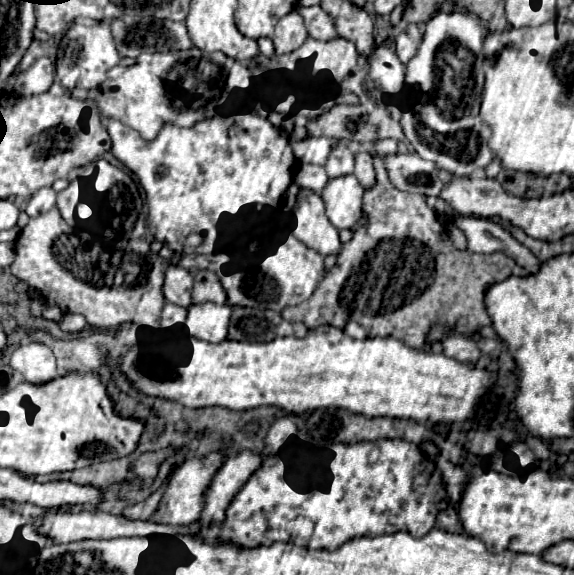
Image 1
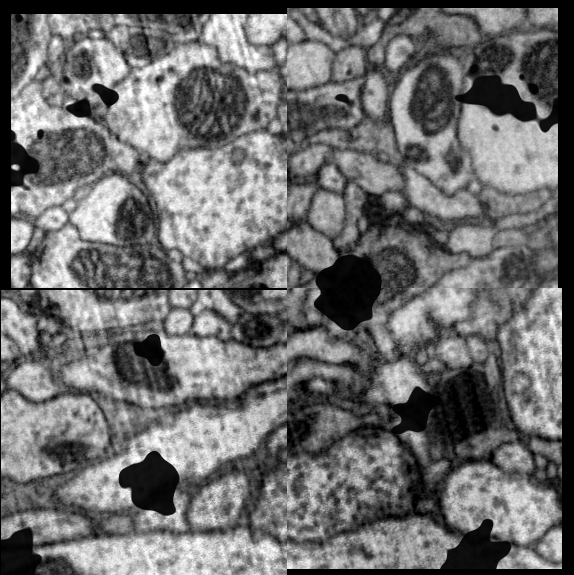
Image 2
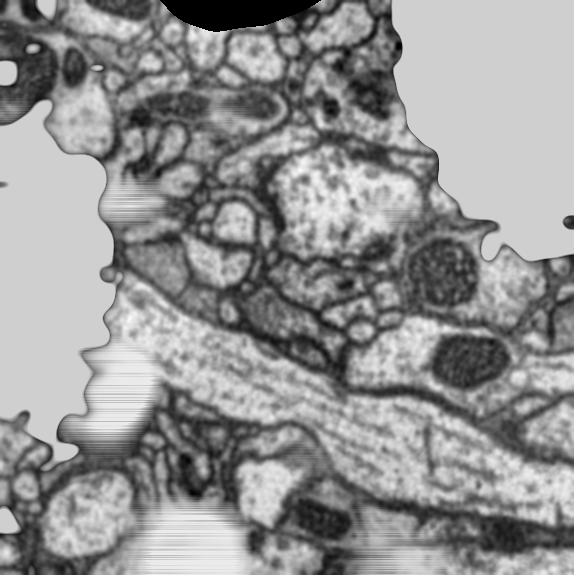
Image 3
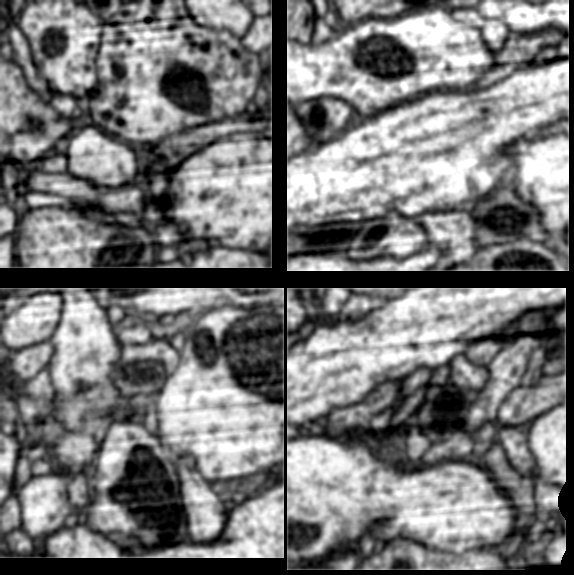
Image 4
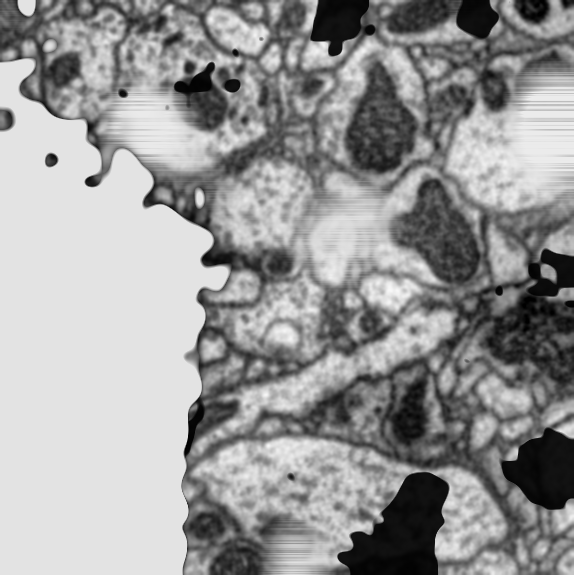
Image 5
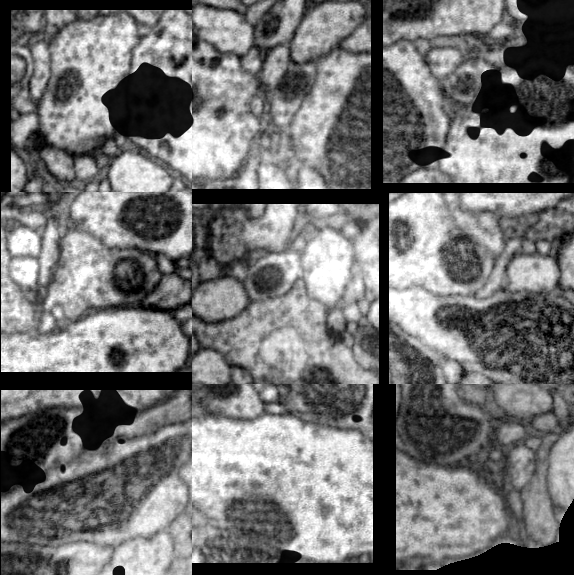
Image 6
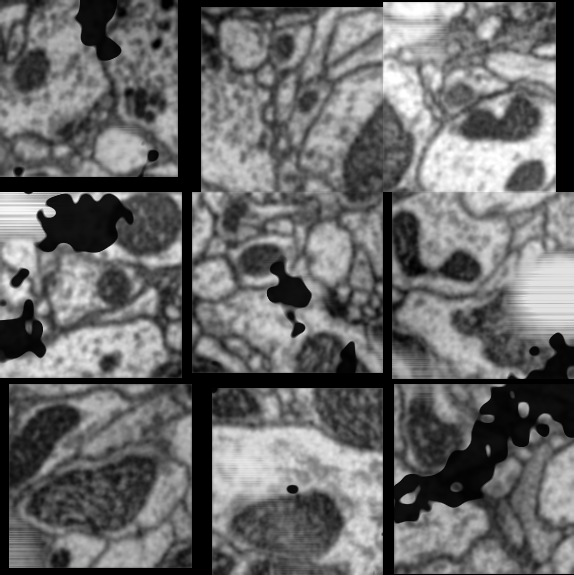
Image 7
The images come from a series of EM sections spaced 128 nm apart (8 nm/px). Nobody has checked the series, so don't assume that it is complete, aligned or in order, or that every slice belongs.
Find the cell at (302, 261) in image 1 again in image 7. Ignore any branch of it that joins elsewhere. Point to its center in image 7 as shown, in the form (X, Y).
(213, 279)

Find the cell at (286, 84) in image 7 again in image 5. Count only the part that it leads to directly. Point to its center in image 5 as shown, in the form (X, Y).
(293, 48)

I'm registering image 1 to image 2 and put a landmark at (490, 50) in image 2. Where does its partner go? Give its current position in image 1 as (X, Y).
(506, 43)

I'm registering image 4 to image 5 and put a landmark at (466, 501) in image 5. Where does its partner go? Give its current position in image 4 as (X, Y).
(457, 495)

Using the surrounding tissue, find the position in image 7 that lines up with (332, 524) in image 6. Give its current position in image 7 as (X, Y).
(364, 541)

